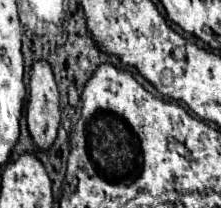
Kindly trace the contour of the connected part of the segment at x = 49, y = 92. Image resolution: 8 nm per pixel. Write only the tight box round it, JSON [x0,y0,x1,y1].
[27,61,59,151]

